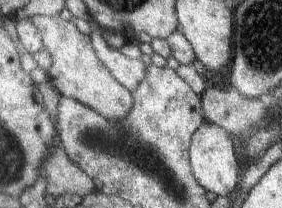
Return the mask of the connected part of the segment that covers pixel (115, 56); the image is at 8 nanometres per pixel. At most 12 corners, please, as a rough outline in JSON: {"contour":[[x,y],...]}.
{"contour":[[92,24],[92,44],[124,86],[135,91],[149,66],[110,46],[102,27]]}

